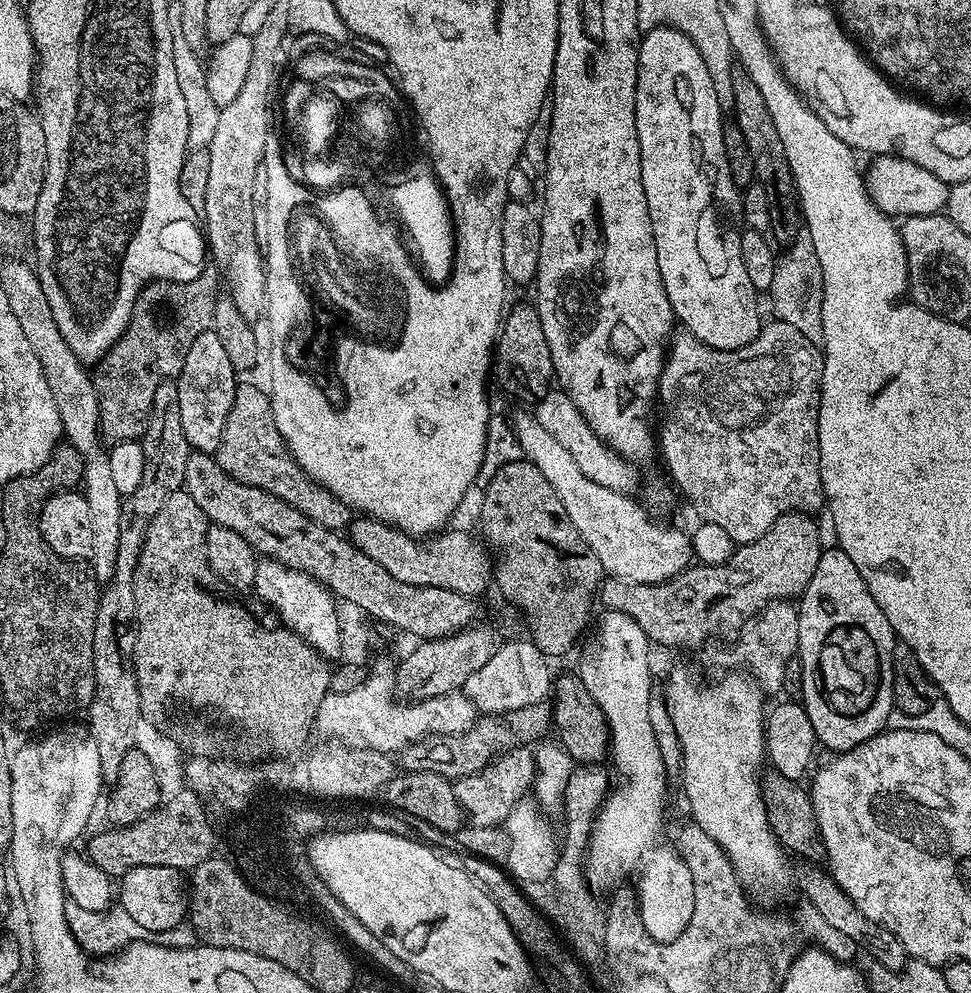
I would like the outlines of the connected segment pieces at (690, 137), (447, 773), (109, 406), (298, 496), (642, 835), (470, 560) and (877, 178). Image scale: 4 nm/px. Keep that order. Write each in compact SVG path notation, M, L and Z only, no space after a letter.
M661 26L643 33L638 41L638 82L636 83L636 125L638 126L638 146L642 158L642 190L646 194L646 206L650 210L650 222L654 230L654 246L658 250L658 274L662 274L662 286L666 286L666 298L670 298L673 317L688 331L694 334L706 346L718 350L738 350L759 334L762 327L760 308L756 305L758 293L746 274L746 265L742 262L742 229L745 227L742 214L742 192L736 187L730 174L730 162L726 158L726 146L722 142L722 134L726 123L725 113L718 102L718 93L714 91L714 81L710 78L710 70L706 70L706 62L702 62L702 54L698 54L698 46L686 38L676 28Z
M544 702L531 704L513 712L484 714L472 728L460 735L437 735L435 738L422 739L410 745L399 753L398 764L401 769L409 772L436 772L445 778L469 776L482 770L504 752L509 752L511 748L532 746L545 739L549 735L553 720L554 713Z
M203 275L181 284L173 280L154 280L141 290L127 330L105 357L105 372L100 370L93 375L93 384L99 396L101 437L105 441L140 440L146 434L155 391L162 382L179 376L194 339L212 327L218 289L215 282L208 279L207 275Z
M237 383L234 404L226 418L226 430L222 430L222 442L214 455L226 474L248 486L258 486L258 490L266 490L266 494L274 494L274 498L294 506L298 514L306 514L310 522L318 522L318 526L344 530L353 519L353 509L322 485L313 484L302 466L298 466L288 443L278 432L278 422L274 422L272 399L261 385L259 388L256 384Z
M611 610L603 613L605 616L596 624L596 633L589 635L583 641L580 652L580 681L590 690L594 702L602 710L608 723L610 733L610 761L620 775L620 789L611 791L601 804L593 826L590 851L590 870L598 876L609 876L612 880L620 880L631 872L640 871L636 880L635 895L638 897L640 917L644 928L653 940L662 944L670 943L690 922L694 914L694 878L690 878L690 870L679 852L671 843L664 842L664 798L670 777L664 771L662 754L654 738L650 726L650 698L654 694L652 681L654 676L647 668L647 648L650 643L648 635L630 618L630 614L622 614Z
M356 518L350 524L350 539L354 546L358 546L358 550L362 550L362 554L366 554L366 558L378 562L378 566L382 566L386 574L398 578L398 582L406 582L410 586L438 587L473 598L479 597L479 592L486 591L488 584L490 588L493 583L493 557L488 557L489 549L470 533L448 531L441 531L431 538L417 538L399 532L381 520Z
M872 156L870 162L872 165L863 173L864 188L874 206L886 215L893 218L935 216L947 209L950 186L938 174L930 174L930 170L901 156Z

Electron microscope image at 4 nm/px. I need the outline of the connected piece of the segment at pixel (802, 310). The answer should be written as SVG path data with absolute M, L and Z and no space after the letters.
M797 238L779 253L774 282L770 289L772 308L775 319L786 322L786 326L794 326L802 338L811 344L823 345L822 334L822 266L818 264L818 254L807 238Z

